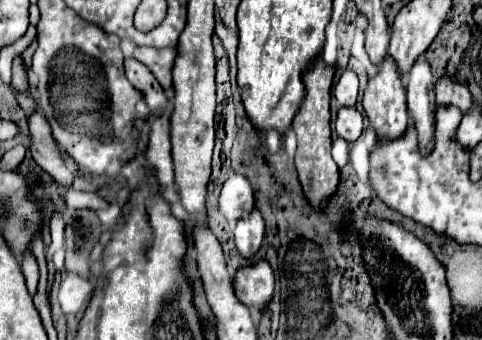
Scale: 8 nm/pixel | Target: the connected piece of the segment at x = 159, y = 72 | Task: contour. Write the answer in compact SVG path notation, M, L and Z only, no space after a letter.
M140 47L136 51L136 59L142 61L152 73L154 77L160 81L160 85L164 89L172 87L172 65L174 65L174 57L176 57L176 49L156 49L156 47Z

